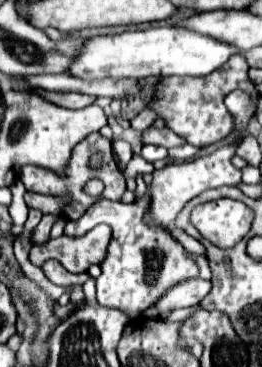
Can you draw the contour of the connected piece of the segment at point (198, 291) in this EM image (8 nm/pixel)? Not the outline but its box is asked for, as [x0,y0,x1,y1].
[145,278,211,318]

